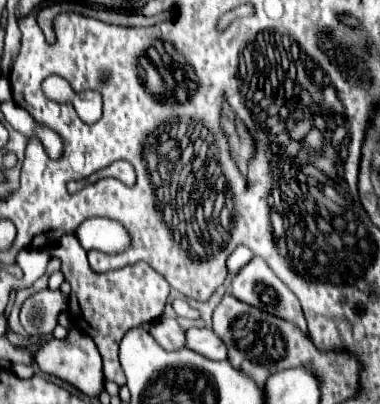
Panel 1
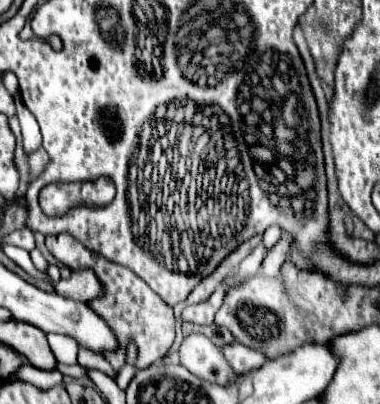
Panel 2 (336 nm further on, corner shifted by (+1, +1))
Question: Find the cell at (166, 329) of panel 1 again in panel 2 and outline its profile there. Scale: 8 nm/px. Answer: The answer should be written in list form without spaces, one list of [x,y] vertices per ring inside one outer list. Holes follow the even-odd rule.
[[[199,333],[183,339],[179,347],[179,359],[183,367],[213,383],[231,383],[237,377],[233,369],[225,363],[221,349],[217,349],[205,335]]]

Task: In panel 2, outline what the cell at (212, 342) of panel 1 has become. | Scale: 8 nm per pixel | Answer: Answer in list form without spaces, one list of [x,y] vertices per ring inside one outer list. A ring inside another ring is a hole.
[[[237,341],[231,345],[225,345],[221,351],[235,373],[245,373],[245,371],[251,371],[253,367],[261,367],[261,363],[265,363],[265,357],[259,351],[253,351]]]

